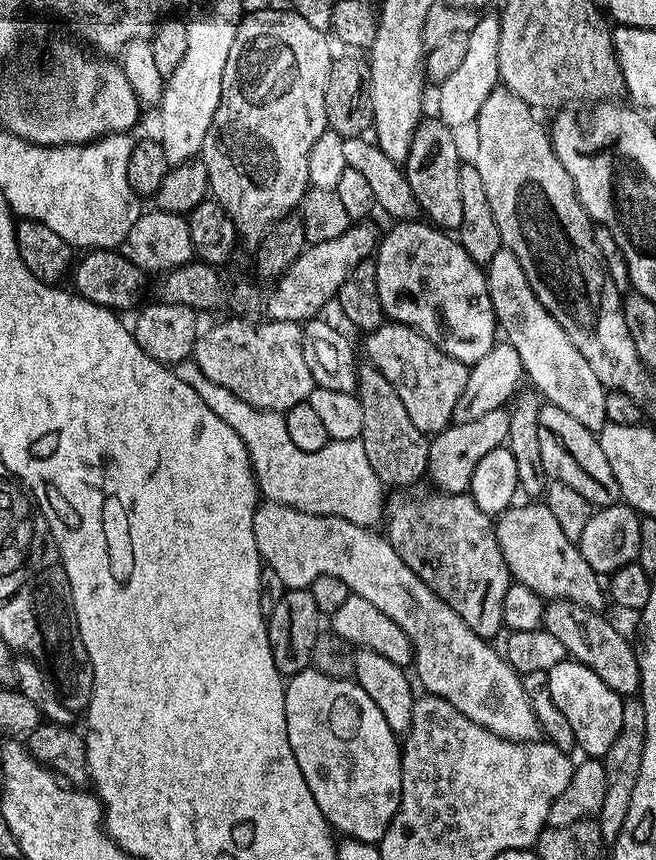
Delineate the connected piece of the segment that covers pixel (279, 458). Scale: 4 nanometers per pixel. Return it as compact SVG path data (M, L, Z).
M189 358L174 365L174 371L182 382L186 382L242 438L252 463L252 473L256 475L259 495L265 501L290 506L319 516L337 516L346 518L363 528L372 528L381 523L386 506L386 488L381 484L378 474L366 458L366 446L358 440L329 440L322 450L307 452L294 446L290 434L286 431L286 422L278 412L267 412L261 408L242 402L230 390L210 382L206 374Z

